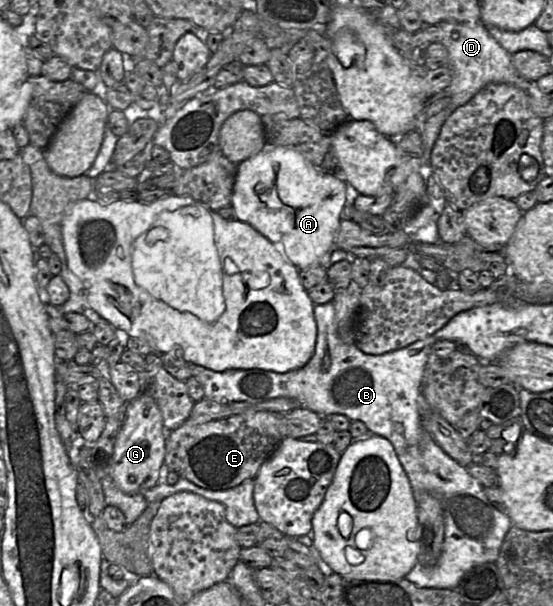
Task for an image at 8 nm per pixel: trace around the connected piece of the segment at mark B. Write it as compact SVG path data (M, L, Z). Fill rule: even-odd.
M332 301L328 302L328 303L325 303L325 304L315 304L314 305L314 309L313 309L313 312L314 312L314 318L315 318L315 321L316 321L316 325L317 325L317 339L316 339L316 344L315 344L315 351L314 351L314 354L312 356L312 358L309 360L309 362L302 368L299 368L299 369L296 369L296 370L292 370L292 371L288 371L288 372L285 372L285 373L277 373L277 372L274 372L274 371L269 371L269 370L264 370L264 369L259 369L259 368L253 368L253 369L229 369L229 370L226 370L226 371L223 371L223 372L216 372L216 371L213 371L213 370L210 370L210 369L207 369L205 367L202 367L200 365L195 365L195 364L190 364L189 365L189 368L191 370L191 375L194 376L203 386L203 389L204 389L204 398L208 399L208 400L211 400L211 401L214 401L214 402L217 402L217 403L220 403L220 404L226 404L226 403L231 403L231 402L248 402L248 403L258 403L258 402L263 402L263 401L267 401L267 400L271 400L271 399L275 399L275 398L280 398L280 397L285 397L285 398L291 398L291 399L294 399L296 400L302 407L305 407L307 409L310 409L311 411L313 412L316 412L317 414L319 414L320 416L323 416L323 417L328 417L329 415L332 415L332 414L343 414L345 416L347 416L351 421L362 421L366 427L369 429L369 432L371 434L376 434L376 435L379 435L379 436L382 436L382 437L385 437L386 439L388 439L391 444L393 445L394 447L394 450L397 454L397 457L402 465L402 467L404 468L407 476L408 476L408 479L409 479L409 482L410 482L410 485L411 485L411 488L412 488L412 491L413 491L413 494L414 494L414 498L415 498L415 493L416 492L427 492L429 494L432 494L434 495L435 497L438 498L438 500L440 501L441 503L441 507L442 507L442 512L443 512L443 519L444 519L444 540L443 540L443 547L442 547L442 553L441 553L441 556L437 562L437 564L435 566L432 566L432 567L426 567L426 566L423 566L421 565L420 563L416 563L414 565L414 567L406 574L405 578L412 582L413 584L419 586L419 587L424 587L424 588L438 588L438 589L455 589L456 586L458 585L460 579L462 578L462 576L469 570L471 569L472 567L478 565L478 564L481 564L481 563L486 563L486 562L495 562L497 560L497 557L498 557L498 554L499 554L499 551L500 551L500 548L501 548L501 545L504 541L504 538L507 534L507 532L509 531L509 529L511 528L512 526L512 521L511 519L508 517L507 514L504 514L500 511L498 511L487 499L485 493L484 493L484 487L474 478L472 477L469 472L467 471L467 469L463 466L461 466L460 464L458 464L455 460L453 460L448 454L445 453L445 451L443 451L441 449L441 447L435 442L435 440L433 439L433 437L431 436L431 434L429 432L427 432L423 426L423 402L424 402L424 397L422 396L421 394L421 387L422 387L422 380L423 380L423 375L424 375L424 370L425 370L425 366L428 362L428 358L429 358L429 354L430 354L430 349L431 347L433 346L433 344L438 341L438 340L441 340L441 339L445 339L445 338L440 338L440 339L437 339L436 337L434 337L433 335L430 335L422 340L419 340L419 341L416 341L404 348L401 348L401 349L397 349L397 350L393 350L393 351L389 351L389 352L385 352L383 354L368 354L368 353L364 353L363 351L361 351L357 346L356 344L347 344L345 343L339 336L338 334L338 329L337 329L337 321L336 321L336 314L335 314L335 308L334 308L334 304Z

